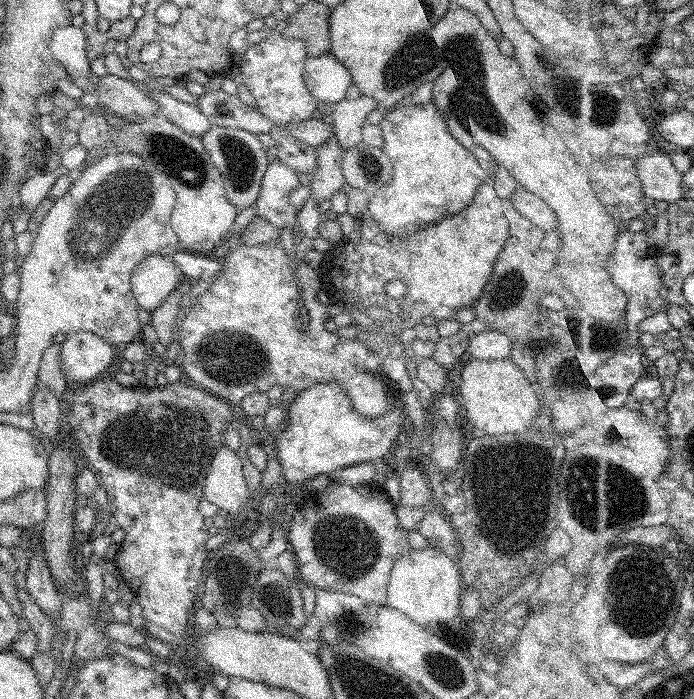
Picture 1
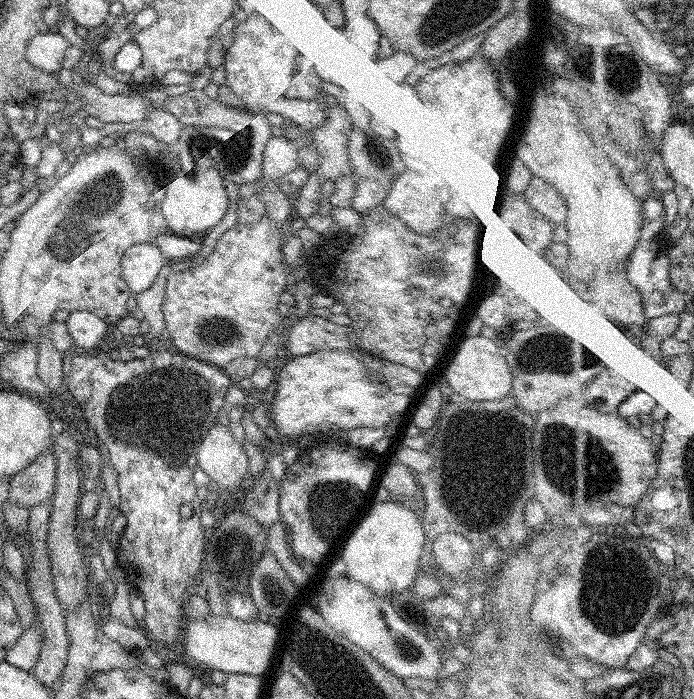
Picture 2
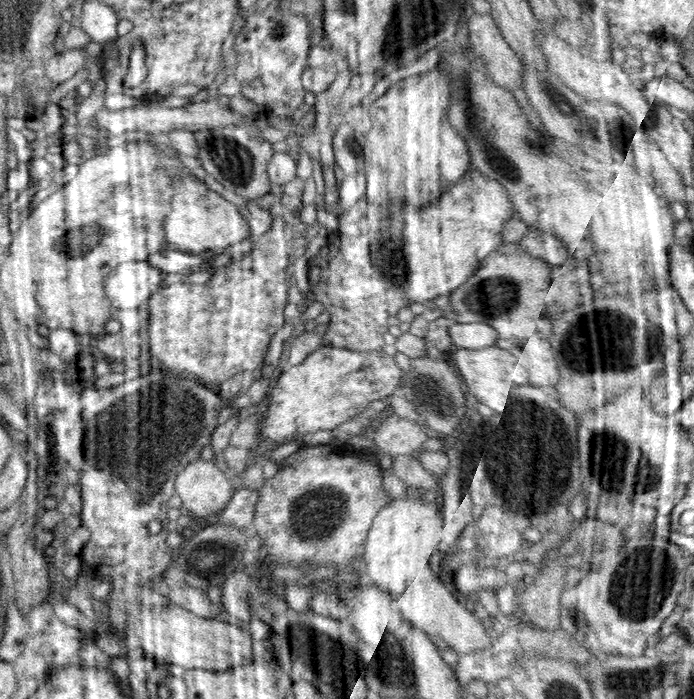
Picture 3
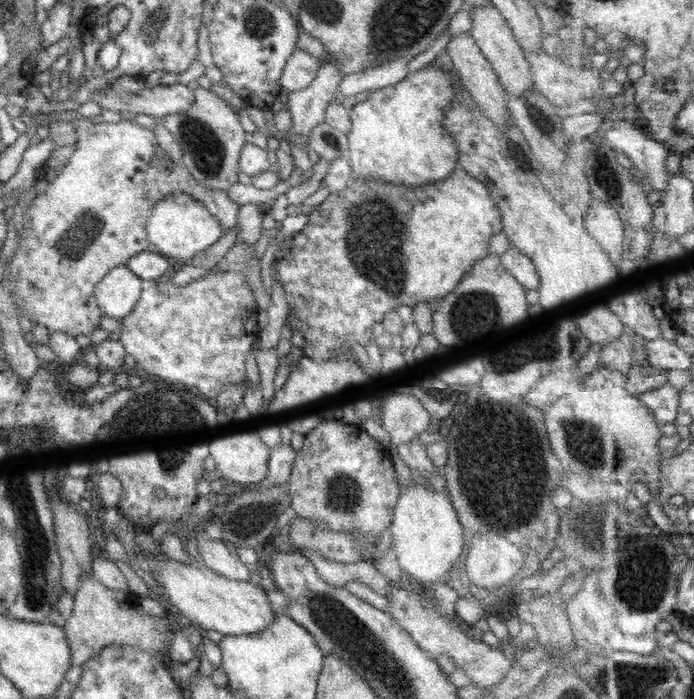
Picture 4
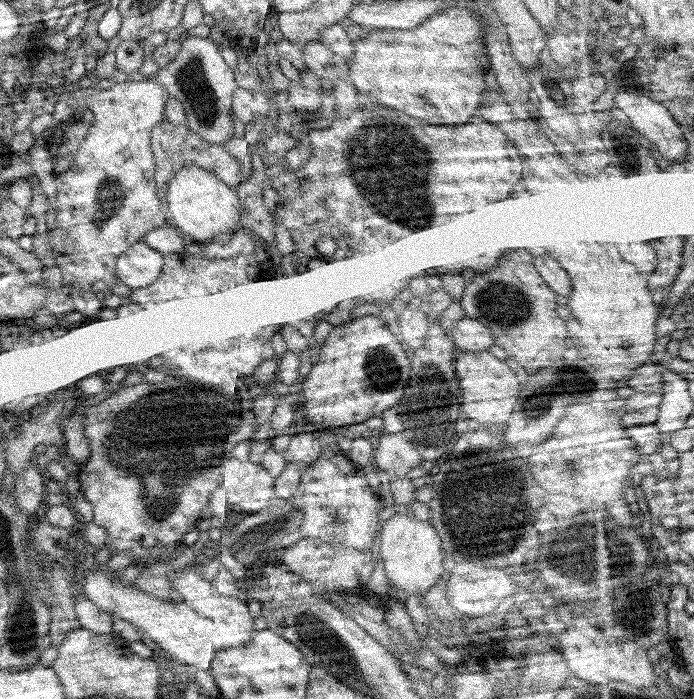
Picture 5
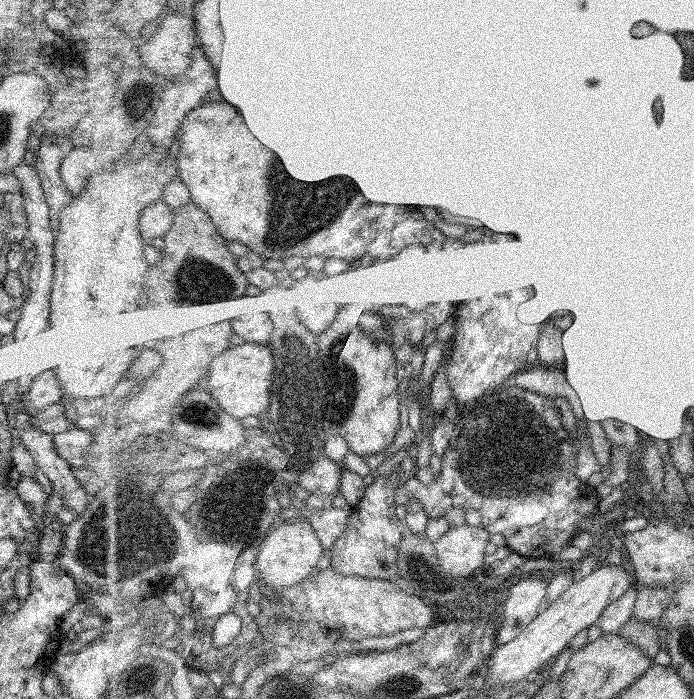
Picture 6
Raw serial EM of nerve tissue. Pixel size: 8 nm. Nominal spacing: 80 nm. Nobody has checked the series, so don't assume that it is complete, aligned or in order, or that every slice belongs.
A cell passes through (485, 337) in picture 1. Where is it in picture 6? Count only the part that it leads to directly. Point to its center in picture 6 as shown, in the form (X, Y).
(254, 326)

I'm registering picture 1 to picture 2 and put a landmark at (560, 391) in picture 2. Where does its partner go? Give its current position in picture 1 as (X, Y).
(582, 421)

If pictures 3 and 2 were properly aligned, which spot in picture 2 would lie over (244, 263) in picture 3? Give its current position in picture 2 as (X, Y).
(226, 248)

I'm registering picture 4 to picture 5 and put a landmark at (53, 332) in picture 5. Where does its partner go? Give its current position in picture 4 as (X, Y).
(36, 377)

